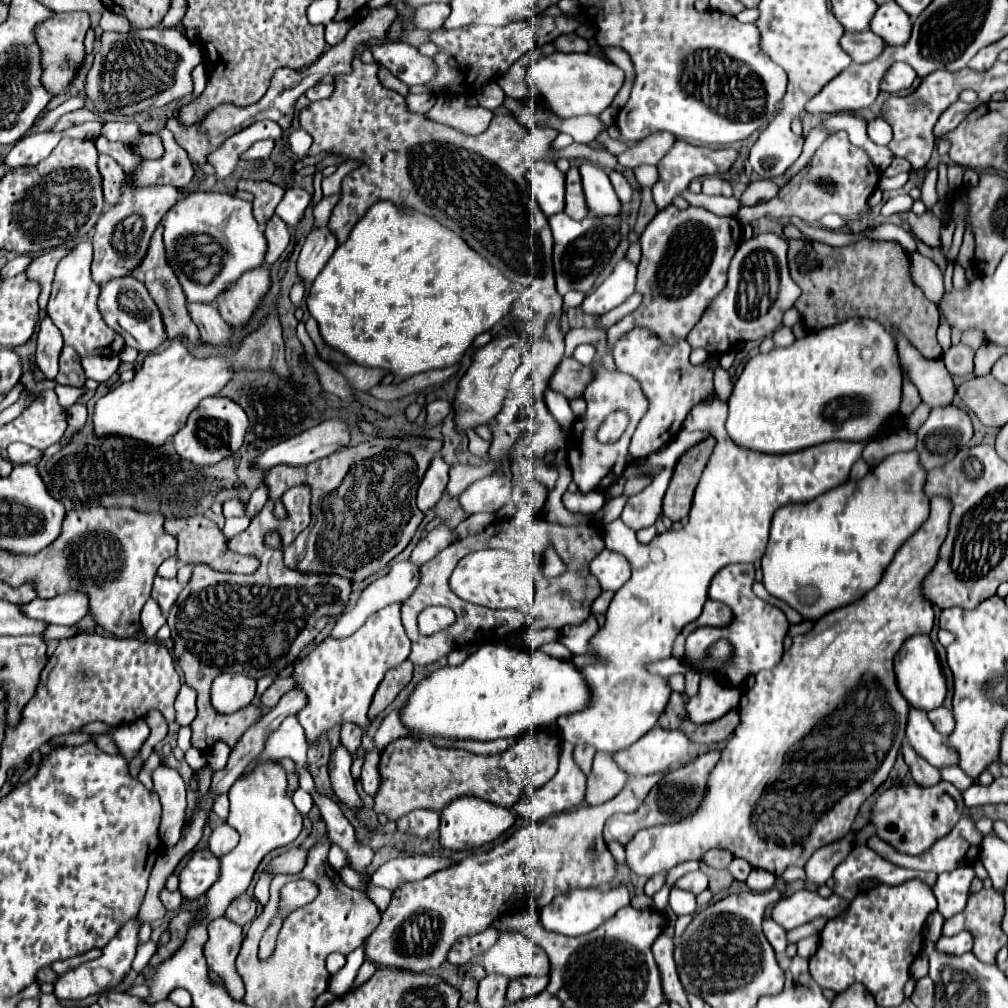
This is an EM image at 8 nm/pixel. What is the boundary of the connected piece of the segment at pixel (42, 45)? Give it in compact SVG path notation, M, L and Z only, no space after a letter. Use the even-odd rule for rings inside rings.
M85 11L71 13L55 13L47 23L39 23L39 31L35 31L35 39L39 39L39 49L43 51L43 85L51 91L51 97L67 91L71 81L77 77L79 69L85 63L85 33L91 21Z

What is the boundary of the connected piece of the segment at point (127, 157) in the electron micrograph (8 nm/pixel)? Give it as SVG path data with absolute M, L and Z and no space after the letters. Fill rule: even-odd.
M99 137L99 139L95 141L95 145L97 145L97 151L111 155L111 157L123 167L123 171L127 171L127 173L131 173L131 171L141 163L141 157L135 155L129 145L111 143L111 141L107 141L105 137Z

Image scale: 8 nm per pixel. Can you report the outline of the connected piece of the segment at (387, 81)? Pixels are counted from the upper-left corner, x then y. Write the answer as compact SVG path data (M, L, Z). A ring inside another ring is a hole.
M380 67L378 78L383 87L393 89L393 91L397 91L397 93L399 93L399 95L403 95L403 97L409 93L409 87L407 87L403 81L399 81L395 75L391 74L390 71L384 67Z

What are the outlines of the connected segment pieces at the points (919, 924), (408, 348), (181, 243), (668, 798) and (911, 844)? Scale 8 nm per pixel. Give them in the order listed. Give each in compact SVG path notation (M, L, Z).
M911 879L903 885L891 887L891 885L879 885L869 891L861 891L839 915L839 919L829 919L825 929L821 931L821 943L817 953L809 959L809 973L815 979L815 983L823 989L833 989L835 993L845 991L853 983L863 983L869 993L875 997L877 1005L881 1007L897 1007L903 1003L903 987L909 981L909 967L915 961L915 957L923 949L923 925L927 921L927 915L937 909L937 899L923 881Z
M379 201L353 227L353 231L347 237L347 241L341 243L335 249L335 253L331 255L331 259L327 261L323 271L313 281L305 301L307 301L307 309L309 309L311 317L315 317L315 321L319 323L321 337L325 339L327 345L339 349L341 353L345 353L349 359L353 359L359 365L389 369L395 375L395 381L399 383L399 381L403 381L403 379L407 379L407 377L411 377L415 373L423 373L423 371L429 371L429 369L443 369L443 367L455 365L463 357L463 353L469 349L469 345L473 343L473 339L479 333L489 331L495 323L509 321L511 305L513 305L515 299L521 297L523 287L519 283L507 279L505 273L509 272L499 271L497 267L491 267L491 263L487 263L487 259L477 255L471 247L467 247L467 243L463 239L459 239L459 235L455 235L451 229L439 225L435 219L431 219L431 217L427 217L423 213L409 213L407 209L401 209L401 207L393 205L391 201Z
M201 189L185 193L165 213L163 243L165 243L169 267L175 271L185 291L185 297L189 301L199 301L199 303L215 303L215 297L221 295L221 291L227 291L241 277L241 273L263 265L263 257L267 251L267 241L251 213L251 203L237 199L225 191L201 191Z
M713 749L713 751L707 751L703 755L699 755L695 761L687 763L685 767L679 767L679 769L673 769L669 771L661 783L657 783L651 793L647 795L645 803L639 807L639 811L635 813L629 813L629 815L623 815L623 813L617 813L613 815L607 825L605 825L605 833L603 833L603 839L605 843L611 843L611 841L619 841L621 845L627 845L633 835L641 829L647 829L647 827L655 827L655 825L665 825L665 823L677 823L681 821L685 815L691 815L695 811L695 807L699 807L699 803L703 801L703 795L707 791L707 779L709 779L709 773L713 771L713 767L717 765L721 757L721 751L719 749Z
M947 781L937 783L935 787L921 785L901 785L881 793L873 805L869 823L877 829L877 835L891 843L897 851L907 855L919 855L931 847L939 837L947 835L951 827L959 821L959 815L965 811L961 791Z

